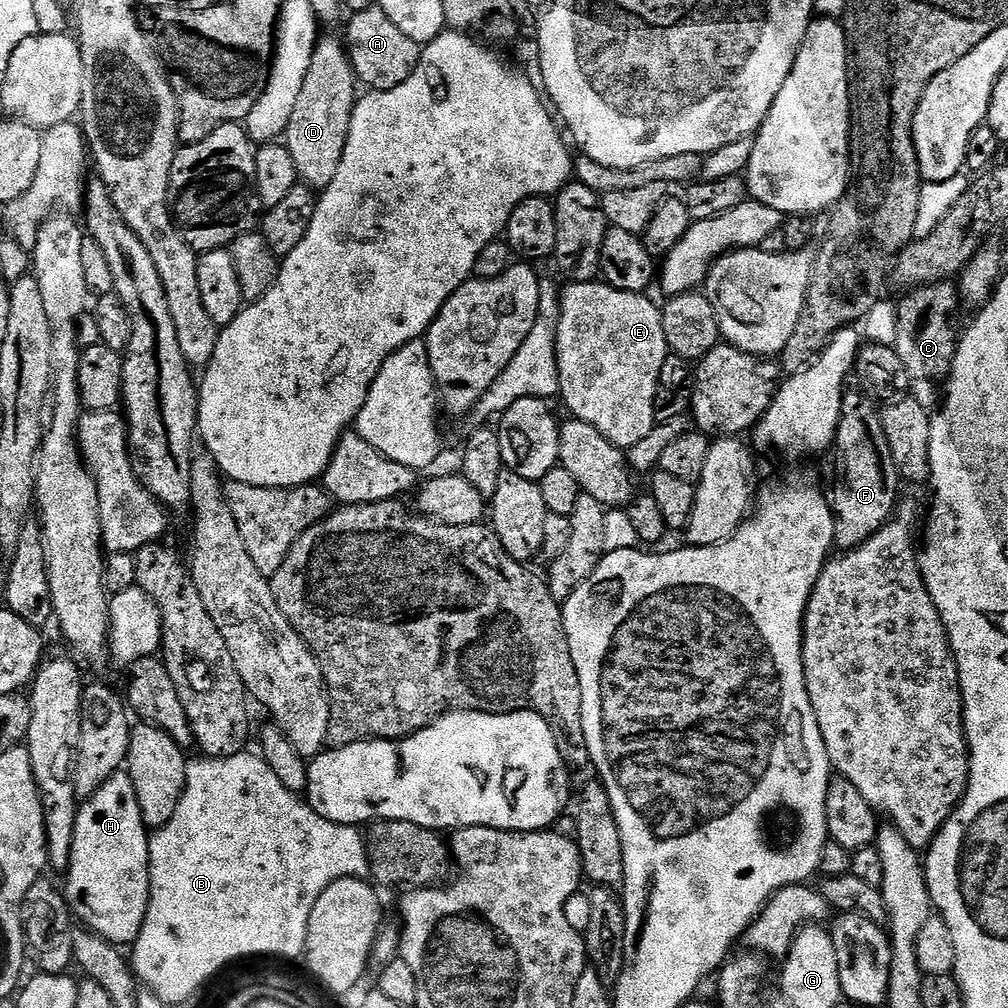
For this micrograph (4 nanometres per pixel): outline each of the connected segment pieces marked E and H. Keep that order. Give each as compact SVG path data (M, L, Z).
M593 282L590 284L567 285L568 289L559 293L560 307L556 317L556 357L558 358L558 380L560 382L559 399L564 400L564 404L569 408L571 415L575 419L586 422L594 426L609 442L622 449L630 449L638 446L646 434L650 434L656 427L658 421L656 418L656 391L658 390L658 374L662 374L662 362L670 354L668 343L666 342L666 333L662 331L662 308L659 303L655 304L652 300L647 300L647 295L639 292L623 292L617 288L611 288L609 284L603 282Z
M127 771L115 772L112 777L93 794L89 800L79 805L76 813L76 825L74 826L74 846L72 847L72 861L66 873L68 888L66 887L66 899L68 907L75 919L80 920L85 929L89 932L97 932L103 940L109 940L117 946L131 946L135 944L138 934L142 930L142 922L146 918L146 910L150 902L150 870L148 869L148 841L150 830L144 825L144 815L138 806L138 794L134 790L134 782L130 782Z

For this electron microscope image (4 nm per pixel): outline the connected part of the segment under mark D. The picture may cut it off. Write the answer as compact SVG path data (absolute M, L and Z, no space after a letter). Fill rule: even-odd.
M321 35L314 58L310 58L310 70L306 70L306 82L302 82L302 94L298 94L294 114L290 114L290 126L282 137L294 158L300 180L313 190L328 188L334 182L334 174L338 174L338 166L342 166L352 112L358 106L356 88L358 81L345 41Z

